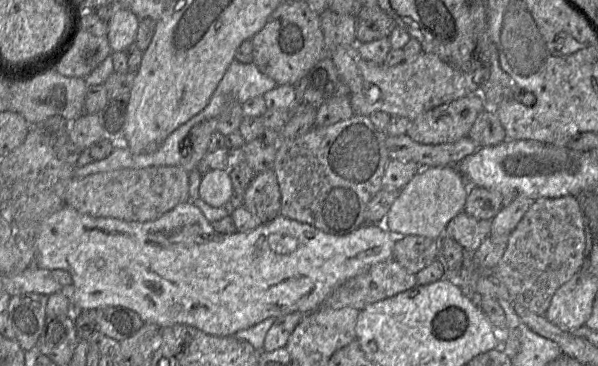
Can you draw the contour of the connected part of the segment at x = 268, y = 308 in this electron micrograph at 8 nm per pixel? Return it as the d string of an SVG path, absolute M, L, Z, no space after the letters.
M190 201L147 222L92 217L65 205L41 223L35 263L40 269L62 269L71 275L73 283L67 297L73 312L124 307L136 312L144 323L160 327L185 324L210 335L230 336L269 317L319 309L338 286L372 265L393 258L395 240L382 223L363 224L349 234L335 236L281 215L249 232L221 234Z

